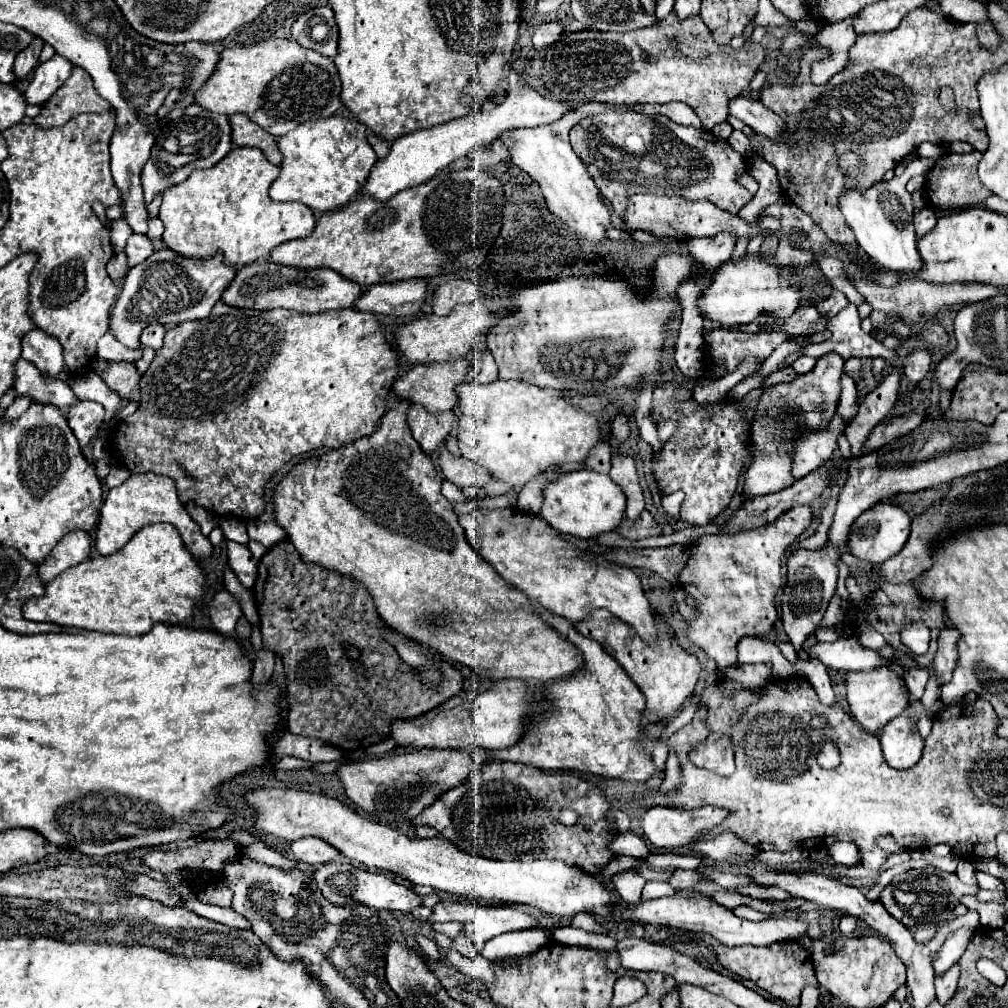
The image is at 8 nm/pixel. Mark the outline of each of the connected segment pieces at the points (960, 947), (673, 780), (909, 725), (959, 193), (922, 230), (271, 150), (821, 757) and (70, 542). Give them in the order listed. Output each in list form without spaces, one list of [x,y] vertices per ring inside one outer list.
[[[957,929],[947,937],[947,941],[939,949],[939,953],[933,957],[935,975],[945,973],[947,969],[951,969],[959,961],[967,943],[971,941],[971,937],[973,937],[973,931],[969,931],[969,929]]]
[[[669,753],[667,765],[665,765],[665,779],[663,779],[659,791],[669,793],[669,791],[673,791],[677,787],[677,783],[679,783],[679,763],[677,763],[675,753]]]
[[[907,715],[891,719],[883,727],[879,741],[887,763],[895,769],[909,769],[921,759],[923,739],[919,735],[915,721]]]
[[[975,151],[971,155],[957,155],[957,153],[947,153],[943,155],[935,167],[927,175],[927,185],[925,185],[925,195],[933,203],[933,207],[967,207],[967,205],[979,205],[985,197],[991,193],[979,183],[977,177],[977,163],[981,159],[981,153]]]
[[[923,207],[923,209],[917,209],[915,211],[915,229],[917,229],[917,239],[925,237],[937,223],[937,215],[933,209],[929,207]]]
[[[231,115],[229,123],[231,123],[231,129],[233,129],[233,143],[235,145],[239,145],[239,147],[259,147],[271,163],[275,163],[275,165],[281,163],[283,155],[281,155],[273,135],[269,135],[267,131],[261,131],[261,127],[257,127],[257,123],[253,123],[245,115]]]
[[[824,741],[820,745],[820,752],[816,756],[818,764],[826,769],[833,769],[840,764],[840,753],[833,741]]]
[[[85,531],[67,533],[49,553],[45,563],[39,565],[39,577],[45,583],[53,581],[57,575],[67,571],[69,567],[75,567],[85,559],[89,559],[89,555],[91,555],[91,537]]]

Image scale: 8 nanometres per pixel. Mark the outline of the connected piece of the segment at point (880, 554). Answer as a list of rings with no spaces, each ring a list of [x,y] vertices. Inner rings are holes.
[[[877,503],[853,523],[849,547],[855,557],[875,565],[875,563],[883,563],[885,559],[897,555],[903,549],[909,533],[911,533],[911,517],[901,507],[893,503]]]

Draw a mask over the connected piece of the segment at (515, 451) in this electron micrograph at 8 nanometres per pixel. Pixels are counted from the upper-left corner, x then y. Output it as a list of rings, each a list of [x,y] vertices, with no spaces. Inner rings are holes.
[[[497,379],[493,383],[481,385],[477,381],[457,385],[459,405],[461,405],[461,421],[459,421],[459,449],[463,457],[475,461],[477,465],[489,469],[497,479],[511,483],[515,489],[521,489],[527,481],[531,481],[537,473],[545,471],[551,465],[559,463],[585,463],[589,451],[601,439],[599,419],[591,413],[585,413],[567,397],[551,395],[549,391],[525,383],[519,379]]]

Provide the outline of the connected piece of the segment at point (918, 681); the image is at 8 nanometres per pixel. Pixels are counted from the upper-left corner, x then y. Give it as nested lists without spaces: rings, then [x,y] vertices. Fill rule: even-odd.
[[[913,669],[913,671],[905,671],[905,681],[907,681],[907,689],[911,693],[911,699],[921,699],[923,691],[925,691],[925,683],[927,683],[927,671],[925,669]]]

